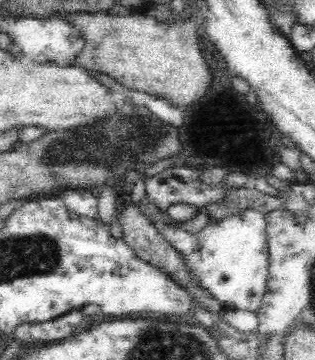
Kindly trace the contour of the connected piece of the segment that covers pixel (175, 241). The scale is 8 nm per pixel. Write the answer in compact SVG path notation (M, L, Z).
M256 210L241 211L221 222L208 222L198 233L184 232L177 226L163 225L160 234L182 255L191 278L218 299L225 310L244 309L256 312L267 290L269 250L265 216Z

